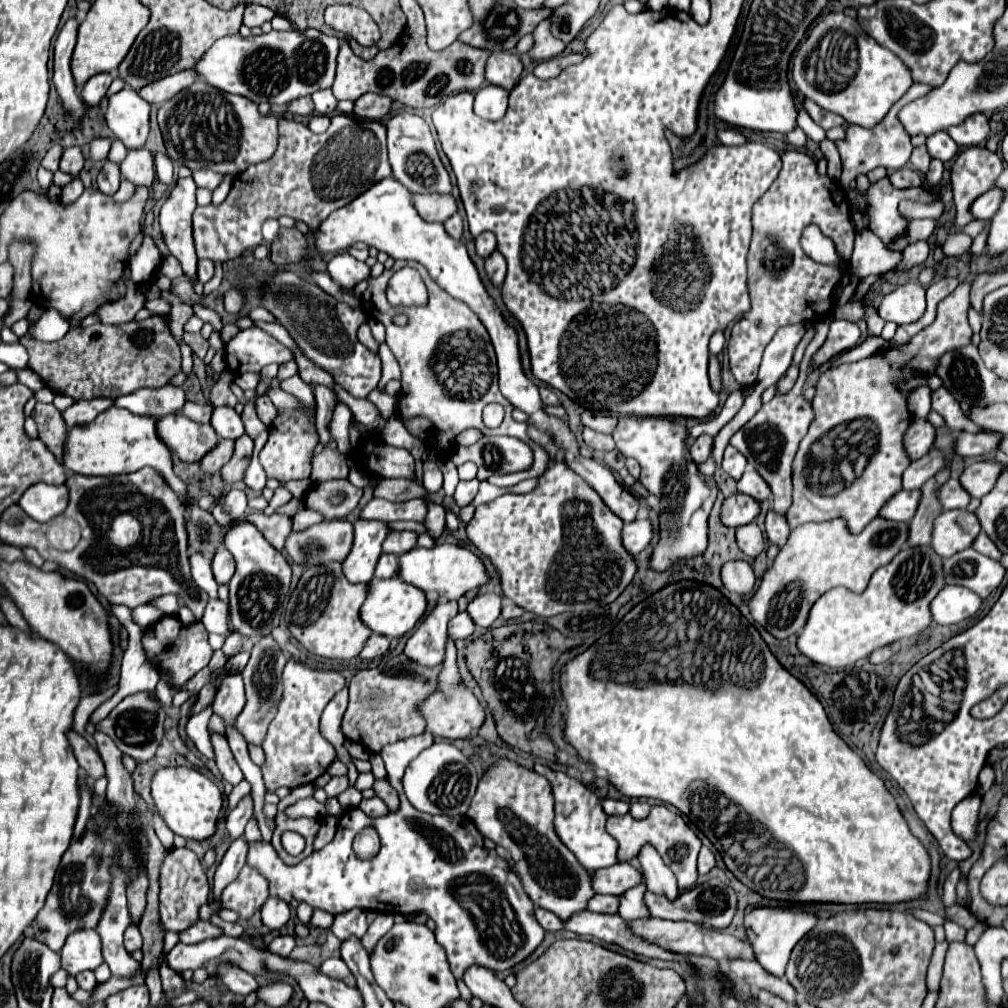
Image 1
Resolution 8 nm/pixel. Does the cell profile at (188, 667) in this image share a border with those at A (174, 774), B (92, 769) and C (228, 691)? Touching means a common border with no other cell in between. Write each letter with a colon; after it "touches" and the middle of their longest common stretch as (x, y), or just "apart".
A: apart
B: apart
C: apart

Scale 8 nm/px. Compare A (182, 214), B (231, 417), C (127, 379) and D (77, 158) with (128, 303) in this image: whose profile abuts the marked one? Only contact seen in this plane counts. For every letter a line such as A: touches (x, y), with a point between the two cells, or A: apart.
A: apart
B: apart
C: touches (116, 324)
D: apart

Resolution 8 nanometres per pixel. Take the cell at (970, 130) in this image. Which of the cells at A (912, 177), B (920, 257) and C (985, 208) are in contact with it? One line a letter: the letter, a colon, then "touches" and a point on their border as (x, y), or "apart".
A: apart
B: apart
C: apart

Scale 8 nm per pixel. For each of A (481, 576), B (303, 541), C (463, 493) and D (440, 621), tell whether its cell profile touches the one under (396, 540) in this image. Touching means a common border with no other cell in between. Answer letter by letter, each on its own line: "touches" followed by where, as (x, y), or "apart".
A: touches (407, 550)
B: apart
C: apart
D: apart

